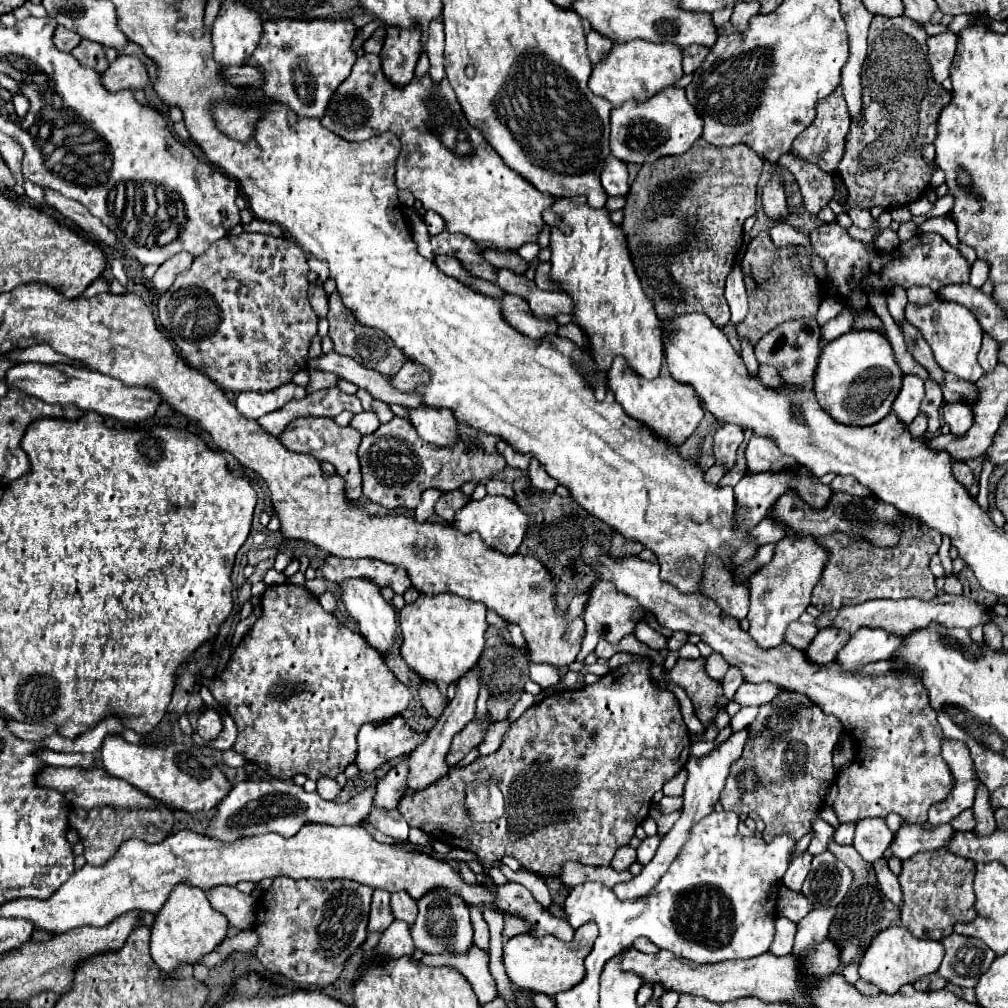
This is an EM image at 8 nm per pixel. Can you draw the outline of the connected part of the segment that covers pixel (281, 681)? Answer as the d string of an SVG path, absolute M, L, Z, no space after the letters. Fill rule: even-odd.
M284 583L284 585L270 585L262 599L260 599L260 605L262 605L262 613L260 617L256 619L256 623L250 627L250 631L244 635L244 639L238 643L238 647L234 649L226 669L214 677L214 679L204 679L204 677L198 677L198 681L202 681L202 685L206 685L214 699L224 705L230 715L236 719L236 725L238 725L238 739L234 743L234 751L240 753L248 763L256 763L260 769L264 769L268 775L272 775L274 779L292 779L294 775L298 773L304 773L308 779L312 781L318 781L318 777L326 775L326 777L336 777L340 771L346 769L348 763L352 763L356 759L356 735L360 731L360 727L364 723L380 723L380 721L386 721L390 717L396 717L400 715L404 709L408 709L410 701L412 701L412 691L408 685L400 683L394 673L386 667L382 655L368 647L366 639L362 639L360 633L352 633L350 629L346 629L344 625L338 623L338 619L332 615L332 613L326 613L318 599L304 587L296 587L292 583Z

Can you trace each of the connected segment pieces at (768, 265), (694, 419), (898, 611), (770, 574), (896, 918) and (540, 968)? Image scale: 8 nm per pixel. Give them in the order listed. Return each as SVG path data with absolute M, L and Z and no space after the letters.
M760 233L758 237L752 239L752 243L746 247L744 253L744 283L748 289L748 303L750 303L750 311L746 315L746 319L736 327L736 331L740 333L740 337L750 339L752 345L766 335L772 327L776 327L778 323L784 321L792 321L792 319L814 319L818 305L820 305L820 285L816 283L816 279L808 279L806 275L800 275L800 271L796 271L796 267L792 267L788 263L788 251L792 251L792 247L786 249L776 249L772 245L772 239L768 233Z
M624 357L614 359L608 371L608 385L624 411L628 411L634 419L640 419L644 425L656 431L656 435L668 439L674 445L684 443L696 431L700 419L704 417L704 409L694 387L680 383L674 377L656 377L648 381L642 375L636 375L636 371L628 367L628 361Z
M938 595L932 601L920 601L920 599L900 599L900 601L888 601L888 599L872 599L872 601L864 601L858 605L846 605L840 607L838 617L834 619L834 627L840 627L848 633L856 633L860 627L882 627L886 631L892 631L894 635L910 635L914 631L922 631L928 629L932 623L942 625L946 629L956 629L962 627L966 631L978 627L978 625L988 625L994 623L992 613L968 599L968 597L956 597L956 595Z
M790 533L776 543L776 553L764 571L752 575L750 583L750 637L764 649L778 647L784 643L784 635L790 623L798 621L798 617L810 605L812 589L818 585L822 577L824 563L828 561L828 549L818 543L812 535L796 535Z
M834 841L828 843L828 849L840 859L844 861L852 873L854 873L854 881L850 891L846 893L846 897L838 903L836 907L836 915L834 921L830 923L828 929L828 939L838 947L840 951L840 963L842 965L850 965L852 961L860 959L864 949L862 943L872 943L874 937L882 931L888 929L892 925L900 923L900 909L898 905L894 905L880 889L880 883L872 871L870 863L864 863L864 859L860 859L860 855L856 855L856 849L852 845L836 845Z
M588 921L580 929L576 929L572 941L560 941L552 935L534 937L534 935L516 935L504 945L504 967L510 981L516 987L532 989L536 993L556 995L560 991L568 991L576 987L584 979L584 957L592 951L592 943L596 939L596 923Z

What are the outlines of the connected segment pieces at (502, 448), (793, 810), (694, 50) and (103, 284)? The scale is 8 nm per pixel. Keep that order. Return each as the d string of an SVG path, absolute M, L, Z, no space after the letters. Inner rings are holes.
M500 441L498 443L498 453L502 453L504 455L504 459L506 459L506 463L510 465L510 467L514 467L514 469L528 469L528 463L530 463L530 455L522 455L522 453L518 453L512 445L508 445L506 441Z
M780 691L770 703L760 707L758 717L748 725L748 741L736 763L730 767L726 787L722 791L724 811L756 811L764 821L762 838L769 843L782 833L800 841L812 831L812 821L824 805L824 791L836 781L832 763L834 747L844 733L840 719L828 717L816 703L798 691ZM812 707L806 723L798 723L798 733L792 733L798 709Z
M690 45L682 49L684 73L694 73L700 67L700 63L708 57L708 53L710 53L710 47L704 47L704 45Z
M100 277L95 280L81 296L84 298L91 298L95 295L106 292L108 290L108 286L108 282L104 278Z

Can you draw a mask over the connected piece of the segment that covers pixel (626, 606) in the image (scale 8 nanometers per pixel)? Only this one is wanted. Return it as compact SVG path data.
M596 581L590 589L590 597L588 597L588 603L586 603L586 609L584 609L584 621L586 621L586 637L584 637L584 643L582 643L582 651L580 651L580 657L576 661L584 661L586 655L590 655L594 649L596 649L596 643L600 641L600 635L602 631L606 631L606 637L610 643L618 643L624 635L632 633L634 631L634 625L644 617L644 607L640 607L636 603L636 599L624 595L622 591L616 589L614 583L610 581Z

